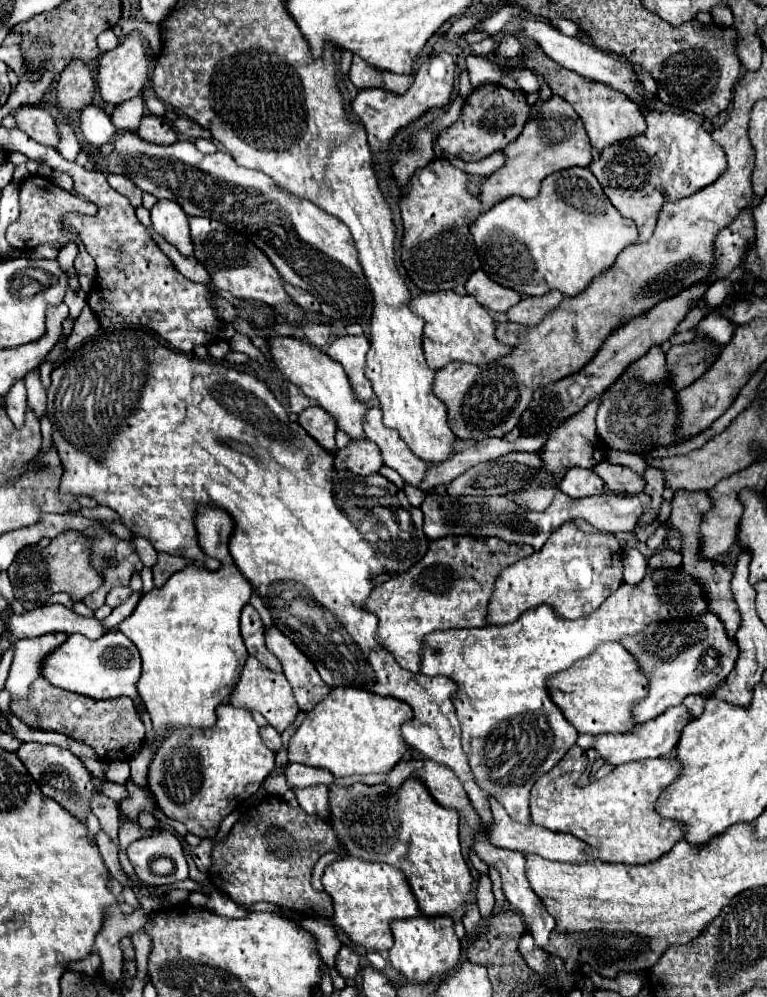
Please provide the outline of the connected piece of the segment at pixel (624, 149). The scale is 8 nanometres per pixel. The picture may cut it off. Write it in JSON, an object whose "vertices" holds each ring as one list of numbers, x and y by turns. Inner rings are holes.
{"vertices":[[650,111,646,123,644,135,606,147,604,153,590,163,590,171,600,181,612,205,638,225,638,243,644,243,652,235,658,213,666,201,676,201,700,191,714,183,726,169,722,147,712,141,710,133,696,119,682,113]]}

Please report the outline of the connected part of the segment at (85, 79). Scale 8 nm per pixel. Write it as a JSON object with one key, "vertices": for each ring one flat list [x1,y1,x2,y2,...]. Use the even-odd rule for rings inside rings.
{"vertices":[[72,61,60,75,56,87,56,105,64,115,78,115,80,107,90,105,96,93,92,71,82,61]]}

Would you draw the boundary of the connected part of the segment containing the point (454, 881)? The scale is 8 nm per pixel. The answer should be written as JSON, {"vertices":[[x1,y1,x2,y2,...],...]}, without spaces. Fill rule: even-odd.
{"vertices":[[290,763,288,771,288,785,290,787,310,787,316,783,330,785,330,825,338,837,338,841,346,847,346,853,352,857,360,857,364,861,380,861,388,865,396,865,406,877,408,885,418,901,418,907,424,915,446,915,452,913,470,893,472,875,462,857,460,841,458,841,458,811,440,807,428,791,424,791,424,783,418,779,406,779,400,787,392,789,384,783,366,785,366,783,352,783,348,787,332,785,332,775,324,769,306,767,298,763]]}

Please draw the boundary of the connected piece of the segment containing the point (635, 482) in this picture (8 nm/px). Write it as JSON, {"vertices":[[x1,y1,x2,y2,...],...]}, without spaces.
{"vertices":[[606,459,600,461,592,471,604,479,606,487,612,493,642,493,644,489,644,479,638,473,634,473,628,467,614,465]]}

